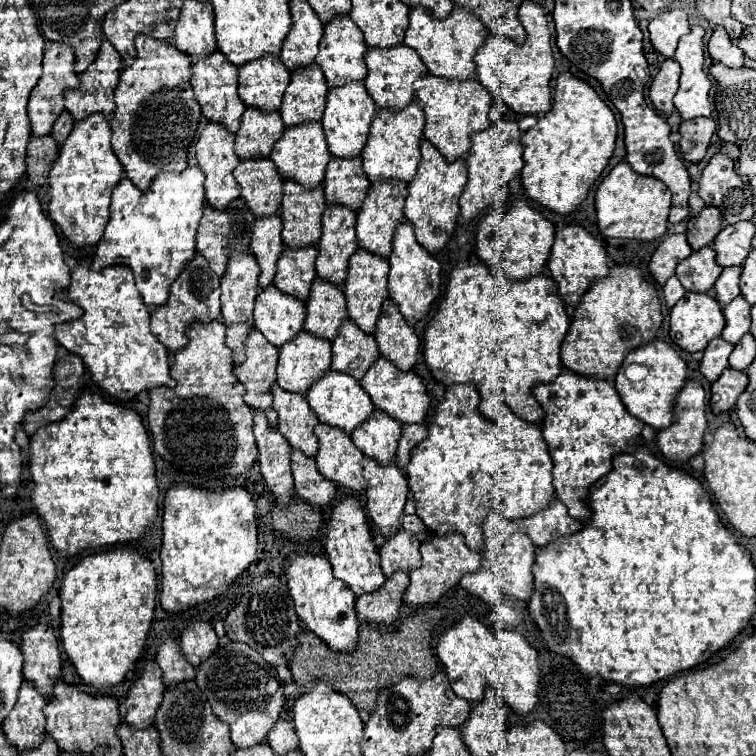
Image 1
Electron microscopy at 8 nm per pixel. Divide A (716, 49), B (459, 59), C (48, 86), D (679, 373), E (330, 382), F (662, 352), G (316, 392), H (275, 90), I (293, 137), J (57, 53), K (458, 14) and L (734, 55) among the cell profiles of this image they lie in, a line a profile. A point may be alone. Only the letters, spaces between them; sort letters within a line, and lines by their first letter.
A L
B K
C J
D F
E G
H
I

